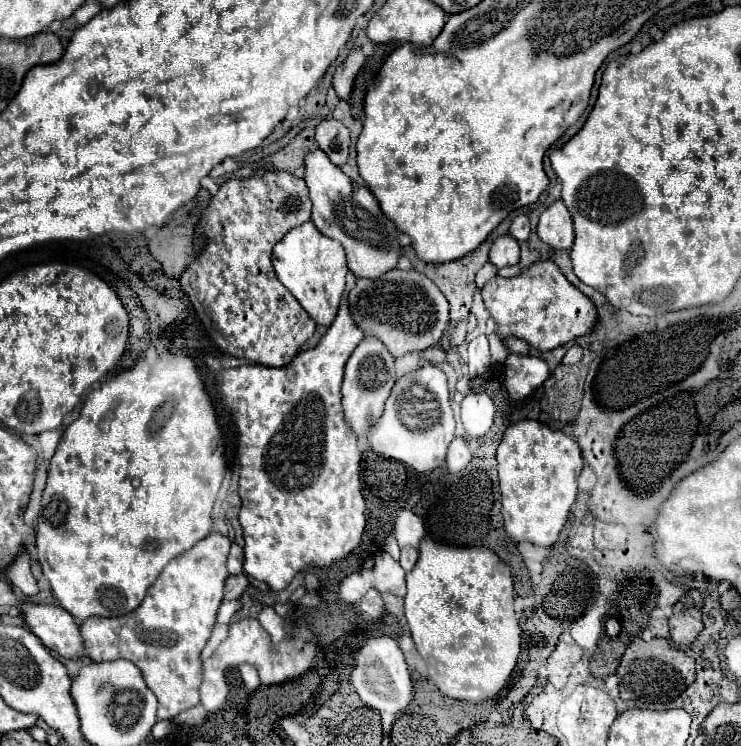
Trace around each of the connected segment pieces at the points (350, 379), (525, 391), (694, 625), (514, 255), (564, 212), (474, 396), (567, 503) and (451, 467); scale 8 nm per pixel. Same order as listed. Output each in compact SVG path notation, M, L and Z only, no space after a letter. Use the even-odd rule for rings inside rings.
M364 337L346 363L346 373L344 373L344 383L342 383L344 421L348 423L352 433L356 433L358 439L366 439L372 425L382 417L384 405L390 397L394 383L396 383L394 357L376 337Z
M510 353L506 359L506 391L510 399L522 401L548 379L548 365L532 355Z
M696 589L688 591L674 605L674 615L670 617L670 637L676 645L690 645L702 631L700 607L702 607L702 597Z
M504 235L504 237L496 239L492 243L492 249L490 249L490 261L498 269L516 265L520 261L520 245L518 245L518 241L512 239L510 235Z
M560 199L540 215L538 237L552 249L572 249L574 243L572 217Z
M469 392L461 402L461 421L464 425L464 433L471 438L480 438L485 435L493 423L494 408L491 397L485 392ZM474 433L480 433L480 437L472 437Z
M522 419L504 431L496 459L506 535L516 543L530 541L534 545L548 547L548 513L552 513L550 519L554 545L578 495L578 475L584 467L578 443L562 431L550 429L546 423L536 419Z
M456 437L450 447L448 447L448 455L446 455L446 467L450 473L458 473L460 469L466 467L466 463L470 461L470 451L468 445L462 437Z

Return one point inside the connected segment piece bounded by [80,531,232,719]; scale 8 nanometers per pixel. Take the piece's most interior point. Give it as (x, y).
(163, 637)

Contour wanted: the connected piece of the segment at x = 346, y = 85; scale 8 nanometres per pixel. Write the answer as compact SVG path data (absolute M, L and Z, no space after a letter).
M354 47L350 51L350 55L346 57L346 61L336 69L332 83L334 83L334 89L336 89L340 99L348 99L352 83L354 83L354 77L360 71L360 67L364 65L364 59L366 59L366 55L362 53L362 49Z

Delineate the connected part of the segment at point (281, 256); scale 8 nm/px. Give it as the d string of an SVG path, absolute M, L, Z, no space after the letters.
M312 221L290 229L272 249L272 263L278 281L298 299L306 313L324 327L332 325L332 319L338 313L338 305L346 291L346 253L340 243L322 235Z

